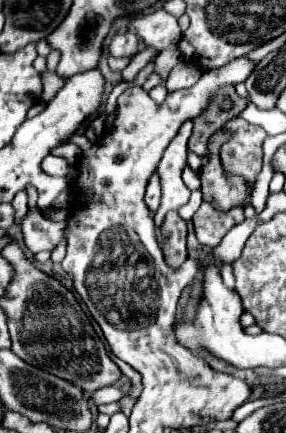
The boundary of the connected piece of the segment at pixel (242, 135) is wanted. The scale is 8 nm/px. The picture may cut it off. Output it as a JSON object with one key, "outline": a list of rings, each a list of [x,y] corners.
{"outline":[[[241,117],[233,119],[229,127],[235,131],[235,135],[221,145],[221,163],[229,175],[243,175],[249,183],[253,183],[261,171],[261,143],[267,133],[261,127],[247,125]]]}

